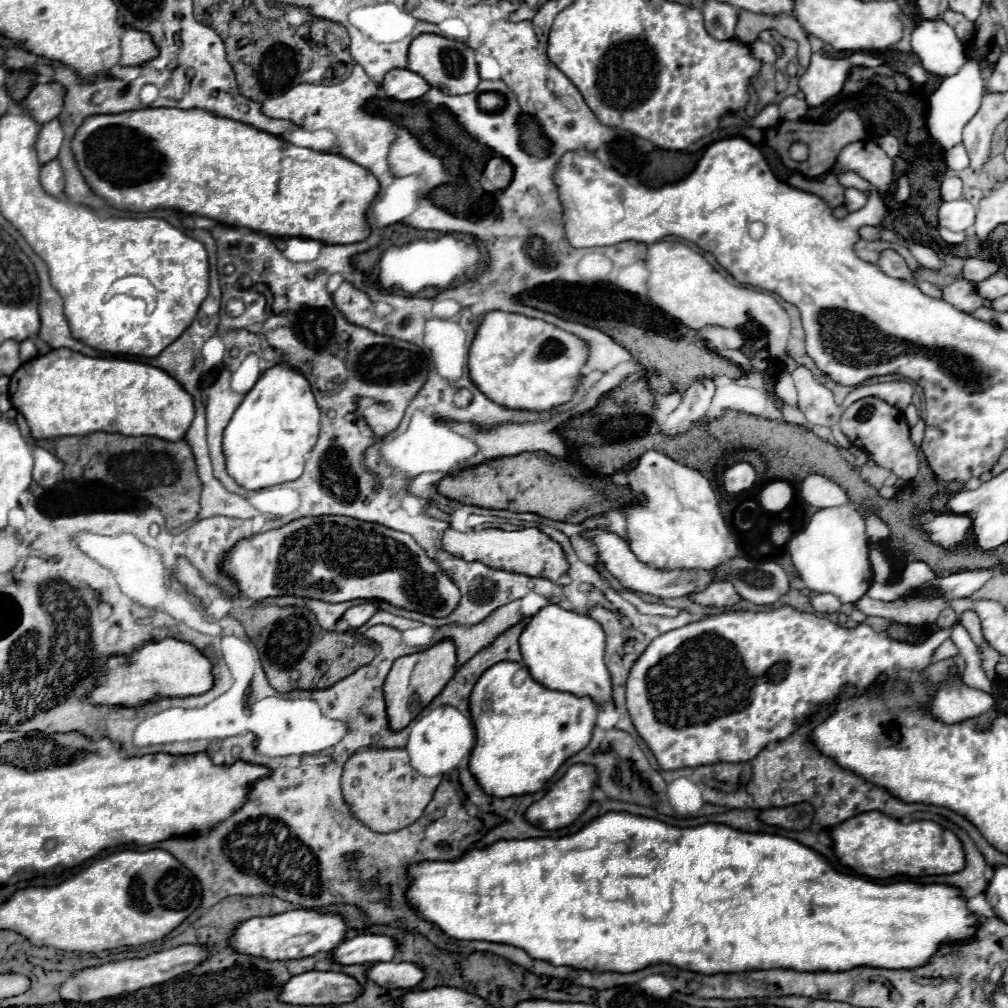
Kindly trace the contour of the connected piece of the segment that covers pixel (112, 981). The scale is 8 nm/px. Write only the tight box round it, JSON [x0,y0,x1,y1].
[60,946,206,1002]

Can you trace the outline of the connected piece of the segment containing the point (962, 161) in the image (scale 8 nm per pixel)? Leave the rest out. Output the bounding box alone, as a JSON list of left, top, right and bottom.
[944,144,968,170]

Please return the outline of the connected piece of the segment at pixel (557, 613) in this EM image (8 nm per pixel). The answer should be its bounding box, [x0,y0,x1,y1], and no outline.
[520,604,612,708]

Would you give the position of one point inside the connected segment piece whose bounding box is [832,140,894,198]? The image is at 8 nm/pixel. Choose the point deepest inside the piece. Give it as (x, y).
(876, 166)

